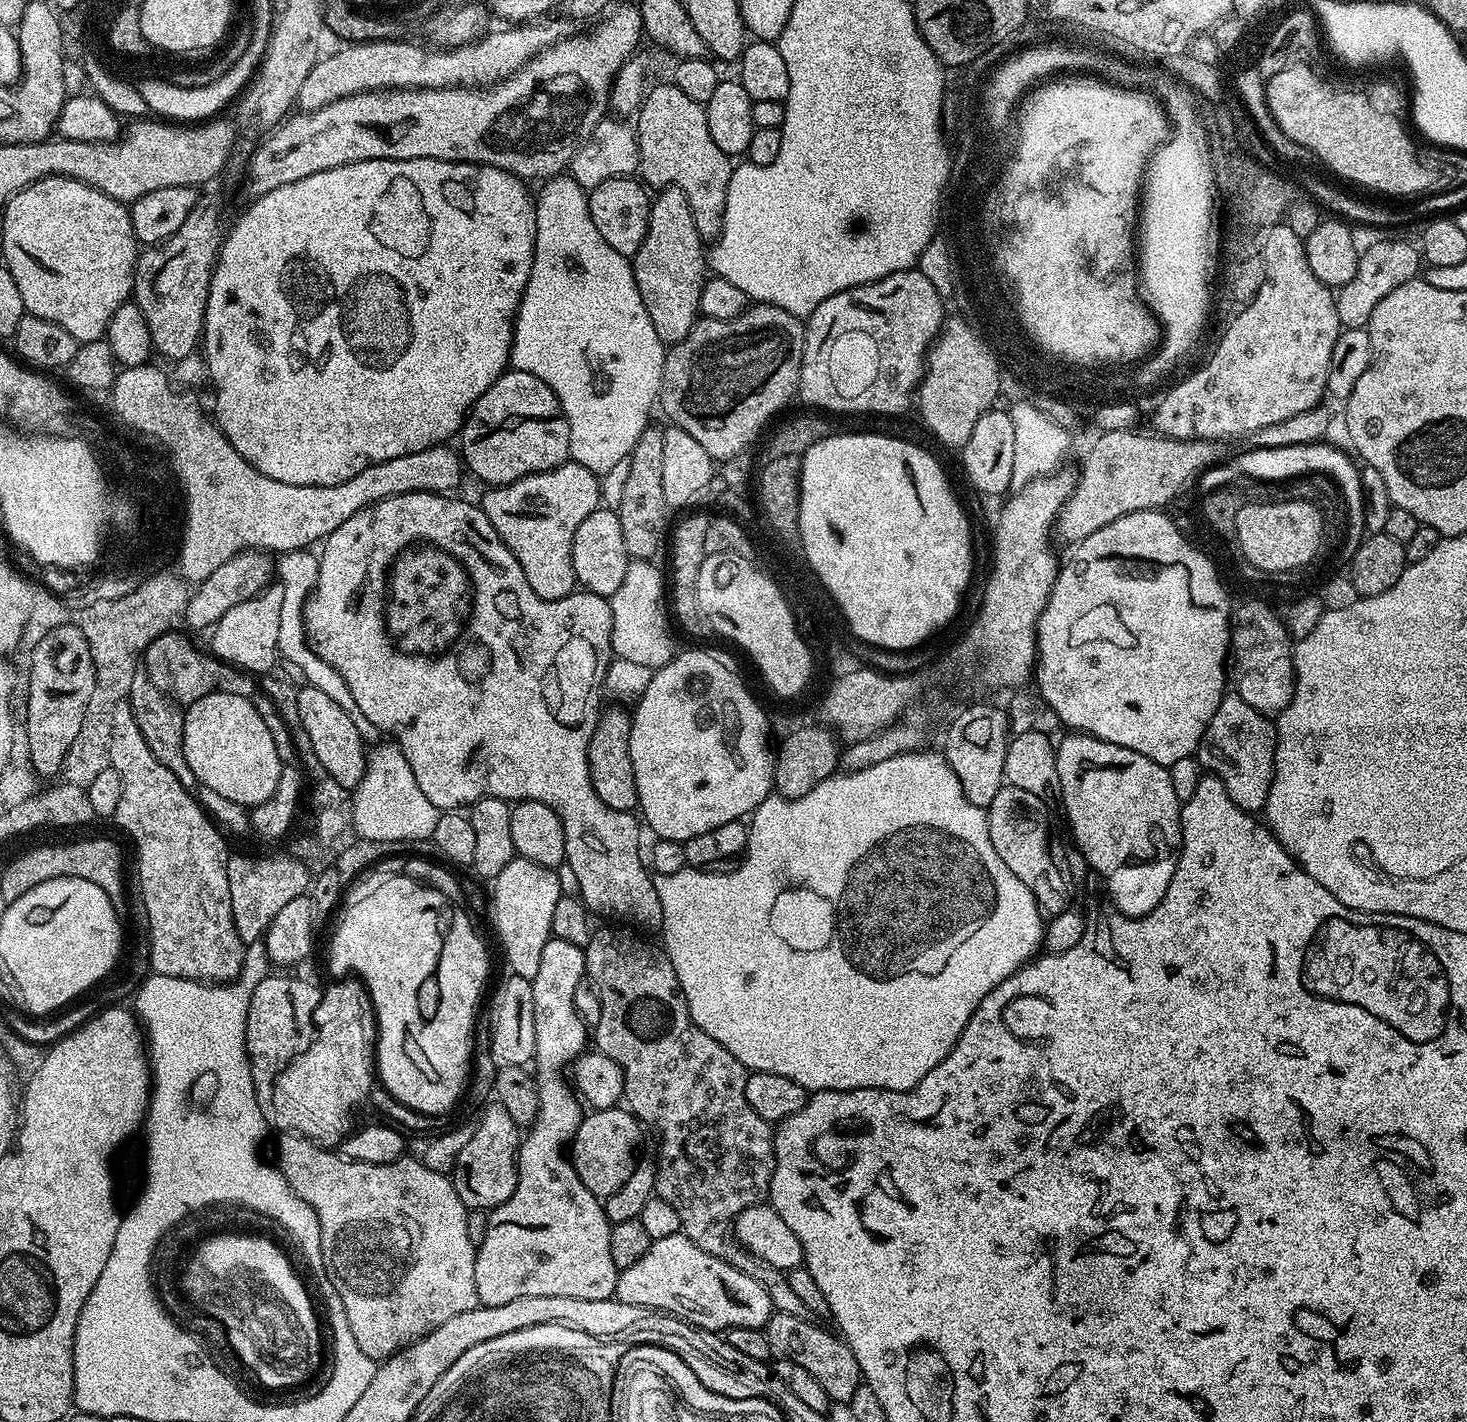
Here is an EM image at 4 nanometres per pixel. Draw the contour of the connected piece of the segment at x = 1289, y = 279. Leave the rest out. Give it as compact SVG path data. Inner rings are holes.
M1287 222L1268 230L1263 241L1261 261L1268 264L1268 284L1264 284L1260 300L1252 304L1252 312L1244 312L1244 316L1232 324L1232 332L1224 336L1220 352L1214 354L1212 368L1198 370L1198 375L1172 392L1169 400L1155 405L1152 424L1159 435L1189 442L1225 442L1235 436L1248 438L1260 428L1286 422L1286 418L1294 418L1294 414L1317 407L1320 399L1325 399L1330 354L1342 331L1333 289L1318 282L1314 270L1310 270L1310 262L1306 262L1302 237L1294 234Z

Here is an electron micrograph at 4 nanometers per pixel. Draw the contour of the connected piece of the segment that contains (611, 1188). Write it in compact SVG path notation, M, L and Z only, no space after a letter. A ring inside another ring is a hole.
M624 1106L592 1110L588 1113L581 1119L572 1139L570 1159L578 1178L582 1178L582 1186L586 1186L586 1190L596 1196L607 1198L622 1190L626 1178L630 1178L630 1174L636 1169L636 1147L640 1144L642 1124Z

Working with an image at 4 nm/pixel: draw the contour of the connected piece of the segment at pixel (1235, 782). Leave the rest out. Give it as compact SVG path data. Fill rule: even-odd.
M1225 694L1200 739L1198 757L1200 756L1200 764L1204 770L1220 779L1230 798L1243 812L1263 813L1274 778L1275 753L1275 723L1254 710L1254 706L1242 702L1239 695Z

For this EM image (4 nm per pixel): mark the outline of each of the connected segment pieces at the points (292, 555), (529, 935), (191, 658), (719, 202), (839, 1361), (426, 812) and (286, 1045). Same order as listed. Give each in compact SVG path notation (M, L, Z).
M308 548L284 552L277 557L274 570L278 575L278 580L284 585L284 597L278 626L277 651L283 659L285 657L300 670L305 678L304 682L309 687L321 690L322 694L329 695L342 710L346 710L350 722L353 722L354 726L357 727L358 734L364 740L365 745L374 746L381 741L382 733L374 725L374 722L370 722L370 718L366 717L366 714L359 709L354 694L350 693L350 688L343 681L342 676L317 655L315 649L310 645L304 628L304 603L311 595L311 590L316 586L316 573L319 569L319 555Z
M514 858L498 874L495 880L491 881L492 888L492 920L496 923L496 932L500 935L500 944L504 947L504 956L508 959L511 975L521 976L527 980L534 978L538 974L538 965L542 959L542 946L552 936L552 923L554 922L554 906L558 902L560 895L560 883L555 871L546 866L538 866L538 862L521 860Z
M173 630L161 635L164 644L156 648L155 642L146 646L146 670L149 678L154 682L158 690L173 701L181 700L184 706L193 704L198 698L202 698L211 692L229 692L249 698L255 697L258 691L258 684L248 672L236 667L233 672L228 672L232 664L227 668L220 668L224 662L207 651L199 652L180 630Z
M674 83L656 84L653 88L651 85L635 113L634 127L640 151L638 172L643 183L652 190L682 190L686 202L690 202L700 239L715 241L724 225L726 194L734 164L725 152L718 150L714 138L710 138L707 107L682 94Z
M773 1311L763 1330L773 1349L783 1359L798 1362L815 1380L826 1390L832 1404L851 1404L854 1390L862 1382L858 1358L854 1358L854 1350L835 1331L827 1332L823 1323L813 1322L811 1319L794 1318L794 1314Z
M395 742L381 743L368 752L368 761L366 770L362 774L362 782L358 782L350 799L355 835L359 839L373 840L374 842L429 839L441 814L441 809L436 808L434 802L430 802L430 798L426 798L426 794L422 794L422 789L418 787L418 778L414 778L414 770L410 770L410 762L406 762L406 754L402 754L400 745Z
M268 976L265 980L262 980L262 978L256 980L254 994L248 997L248 1021L246 1022L246 1030L244 1031L244 1045L248 1051L248 1061L252 1063L252 1081L254 1082L254 1094L256 1095L258 1106L264 1104L264 1108L268 1108L268 1092L272 1092L272 1076L276 1076L278 1070L284 1069L291 1060L301 1056L312 1044L312 1038L314 1035L314 1025L312 1020L314 1018L314 1012L318 1008L320 995L321 989L319 987L315 988L310 981L299 980L296 976Z

